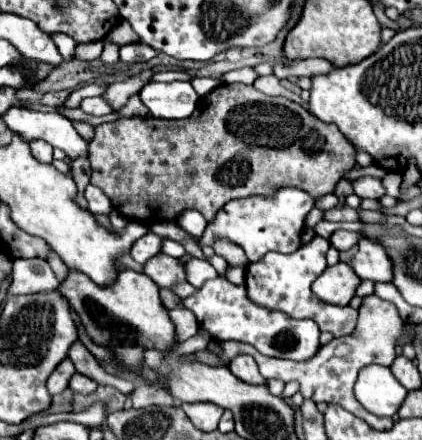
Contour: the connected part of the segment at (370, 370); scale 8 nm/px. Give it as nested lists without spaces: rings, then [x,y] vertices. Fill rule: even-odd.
[[[366,365],[358,373],[354,393],[362,407],[378,417],[394,417],[406,397],[406,389],[396,381],[390,367],[382,365]]]

